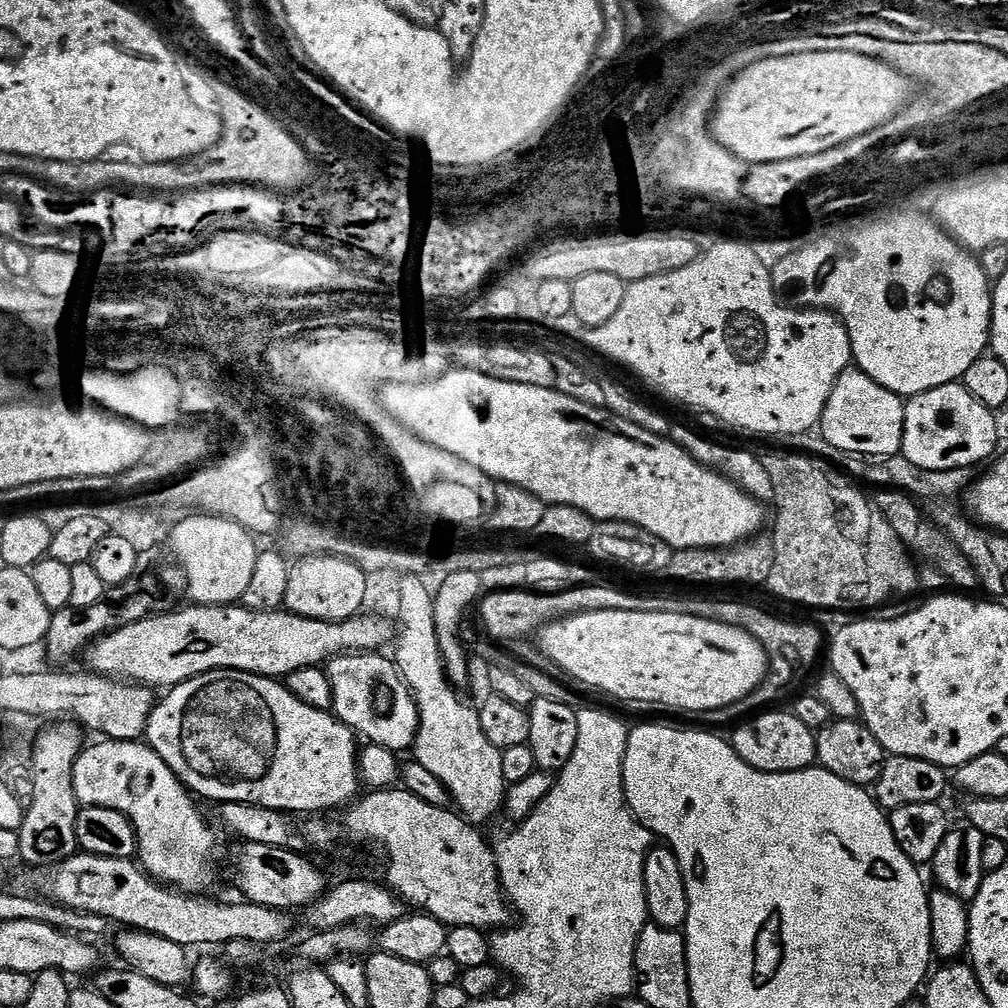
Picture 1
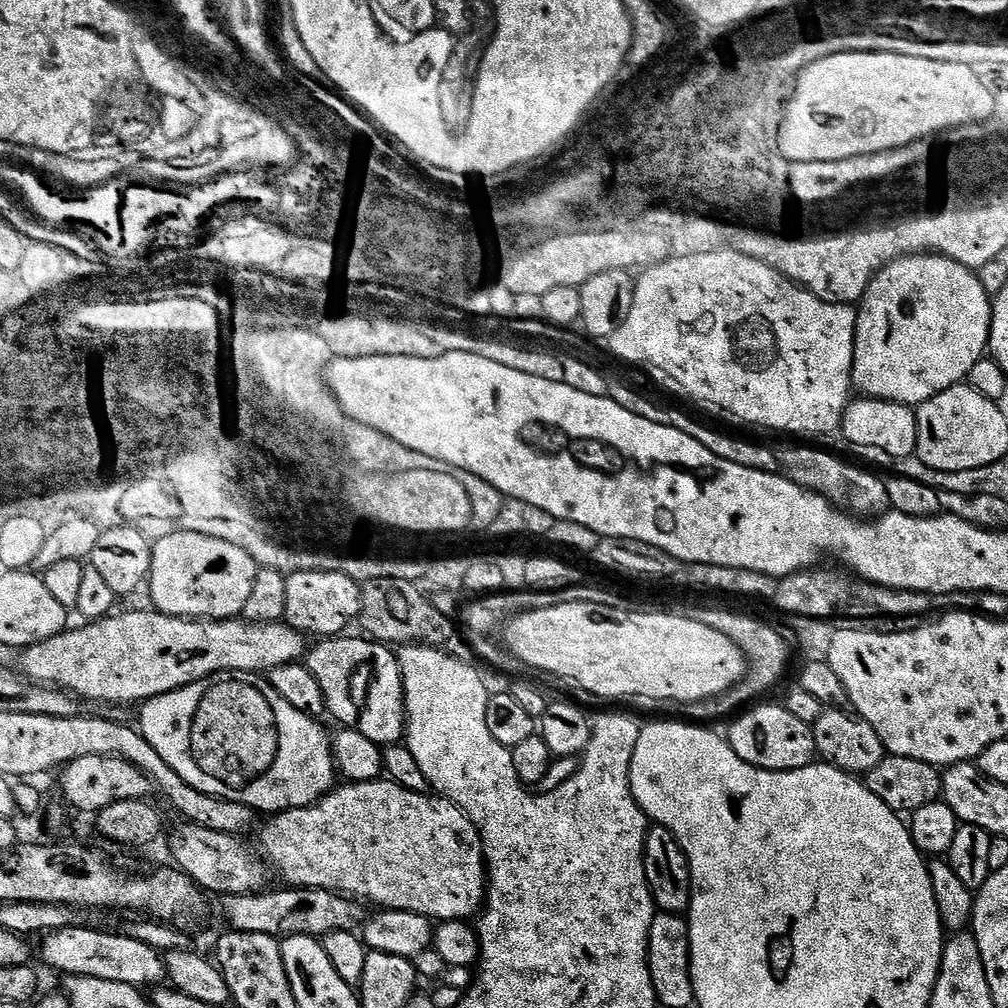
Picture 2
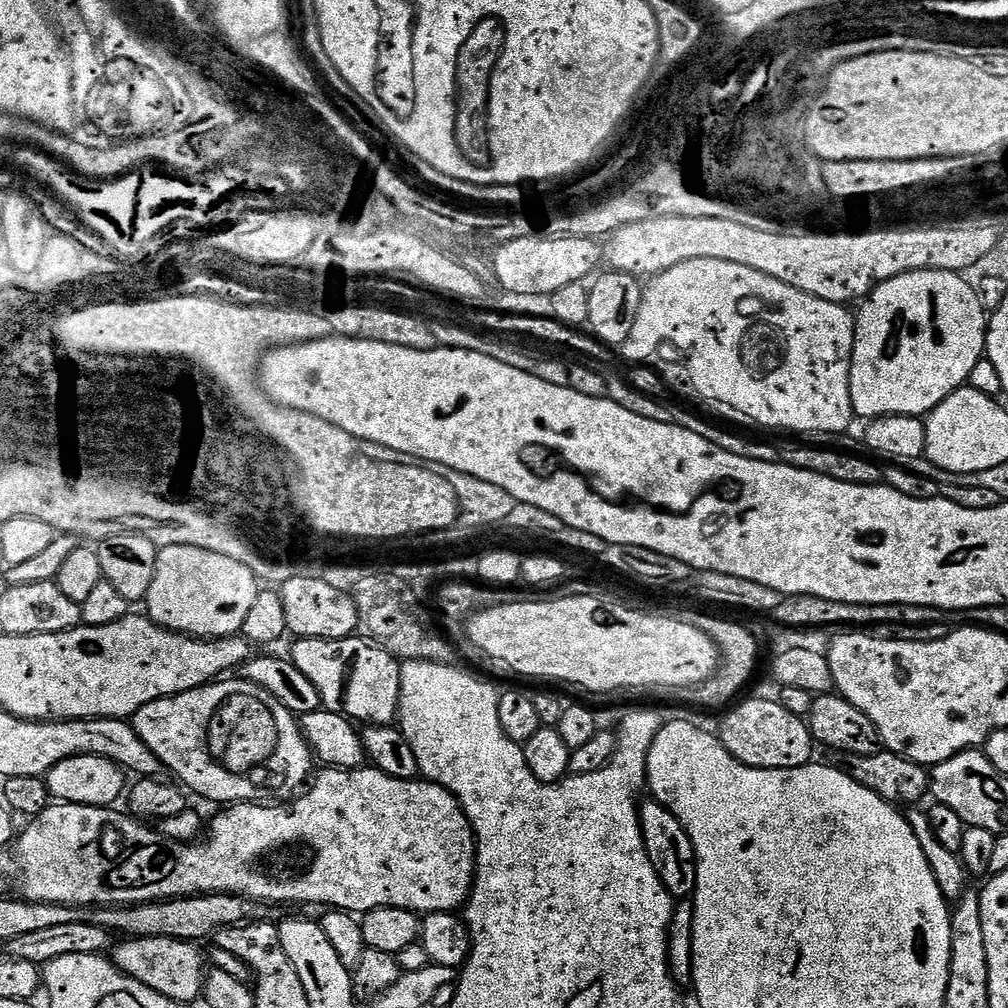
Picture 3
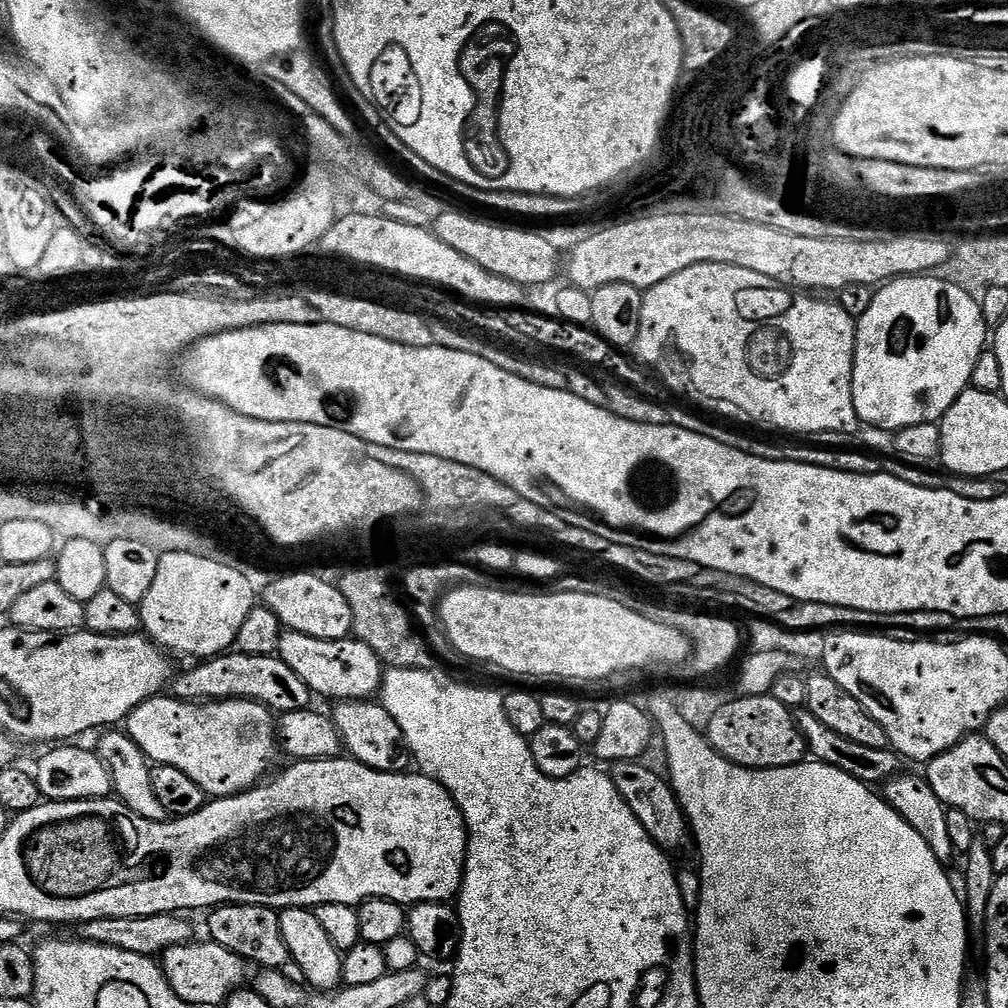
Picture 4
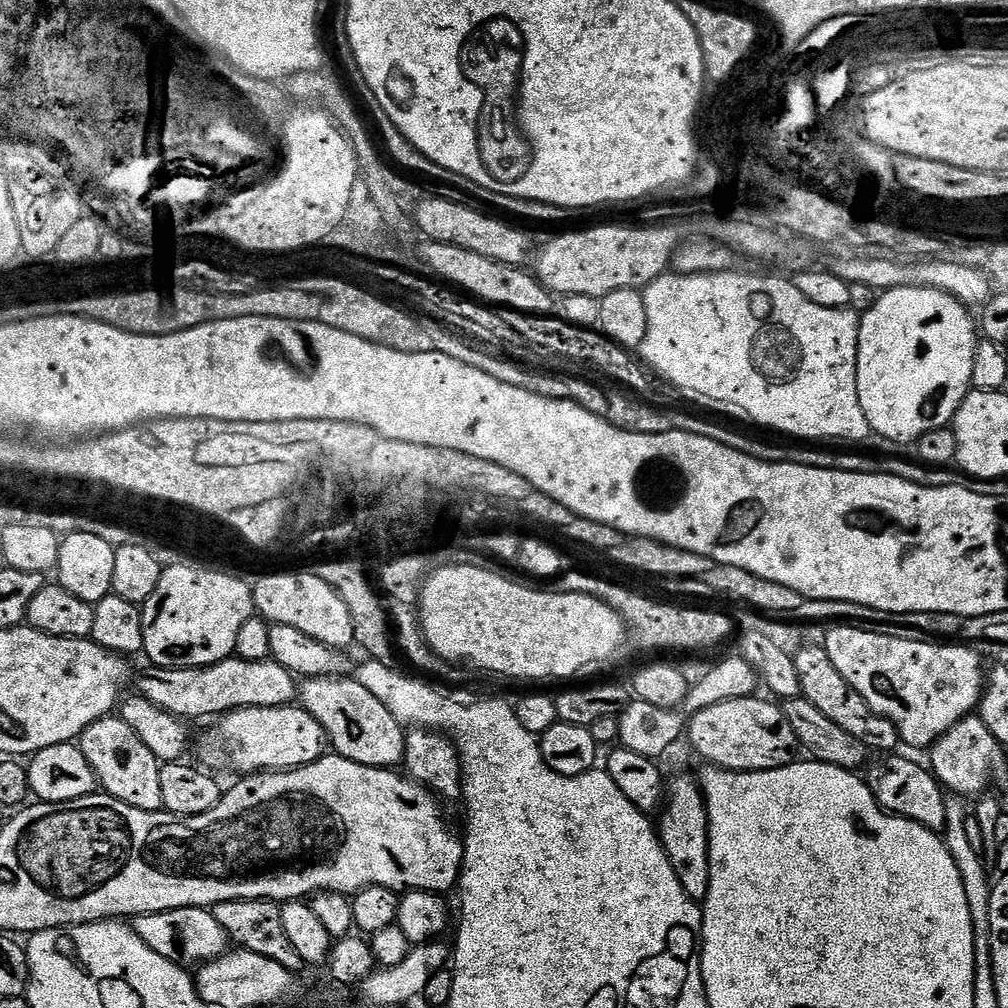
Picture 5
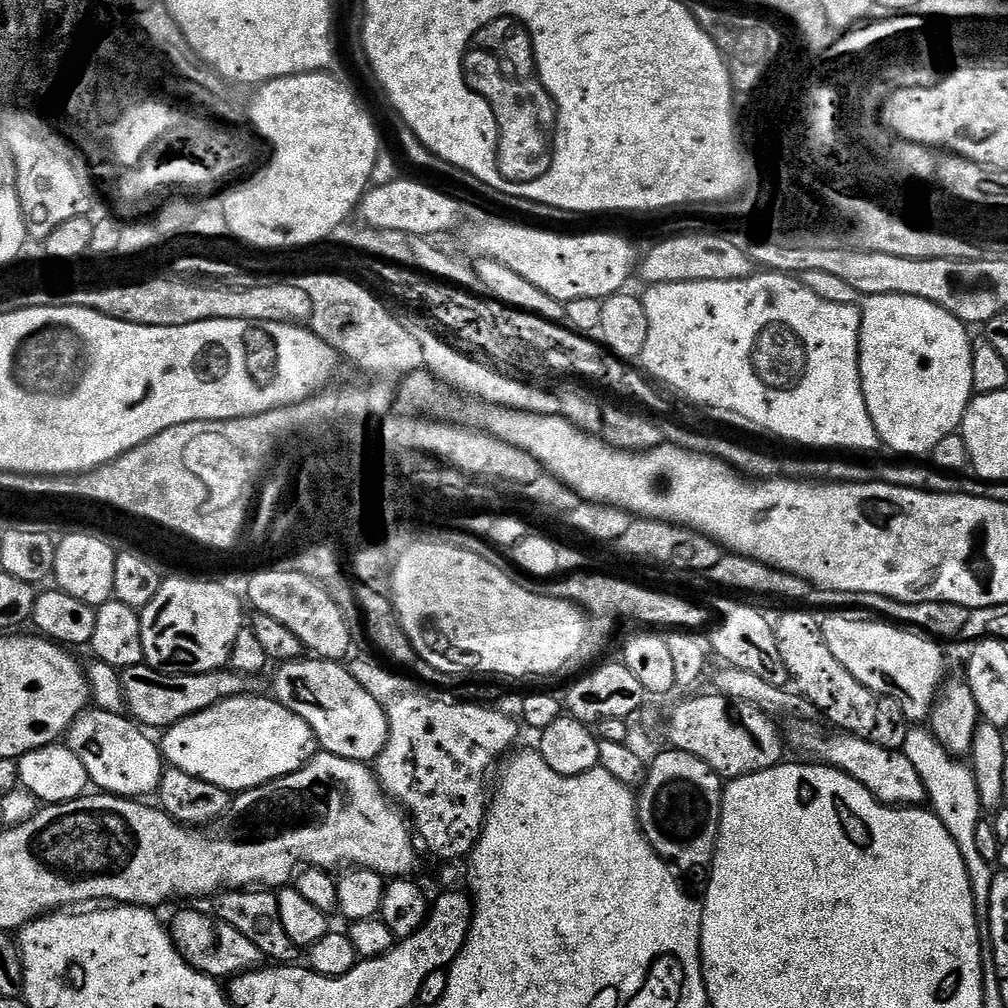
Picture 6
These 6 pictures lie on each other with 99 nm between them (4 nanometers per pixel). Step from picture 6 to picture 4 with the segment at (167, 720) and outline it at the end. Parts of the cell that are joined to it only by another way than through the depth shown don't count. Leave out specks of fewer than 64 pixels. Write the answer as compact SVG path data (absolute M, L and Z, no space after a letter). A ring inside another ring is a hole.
M232 650L195 666L197 668L192 668L181 676L179 673L171 681L170 692L176 699L193 702L257 700L276 714L303 712L313 707L313 692L308 689L306 682L302 682L302 678L298 678L298 674L294 674L294 670L290 670L290 666L286 666L286 662L281 660L279 655L251 656Z

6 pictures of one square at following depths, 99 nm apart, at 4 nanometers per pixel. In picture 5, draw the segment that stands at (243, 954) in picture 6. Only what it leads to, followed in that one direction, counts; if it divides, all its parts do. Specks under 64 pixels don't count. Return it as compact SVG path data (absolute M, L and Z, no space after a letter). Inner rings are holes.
M179 908L165 912L151 912L145 916L137 916L130 927L154 950L154 954L162 954L170 962L188 970L193 966L209 964L229 951L230 941L222 926L218 926L218 918L206 908Z

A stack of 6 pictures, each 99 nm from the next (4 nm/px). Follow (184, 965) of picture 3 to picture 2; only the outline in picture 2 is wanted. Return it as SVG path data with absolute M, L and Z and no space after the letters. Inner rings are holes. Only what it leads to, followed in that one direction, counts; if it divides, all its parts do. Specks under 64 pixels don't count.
M96 926L86 928L63 928L57 932L47 933L43 937L44 945L38 948L38 956L45 960L56 972L69 976L93 976L106 982L128 984L131 988L147 989L165 983L166 969L164 956L158 950L126 938L119 931L99 932Z

